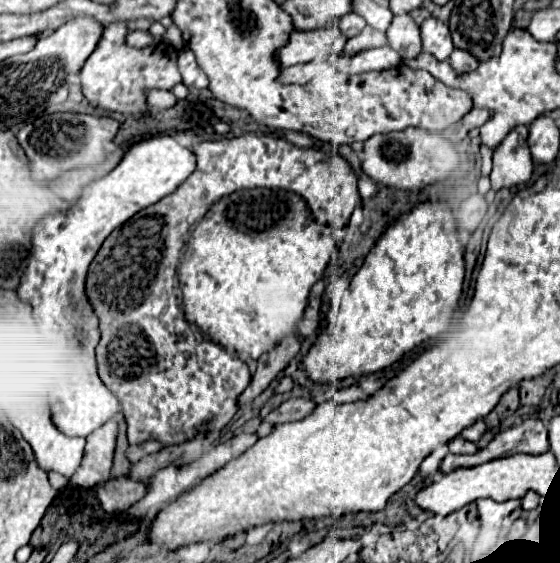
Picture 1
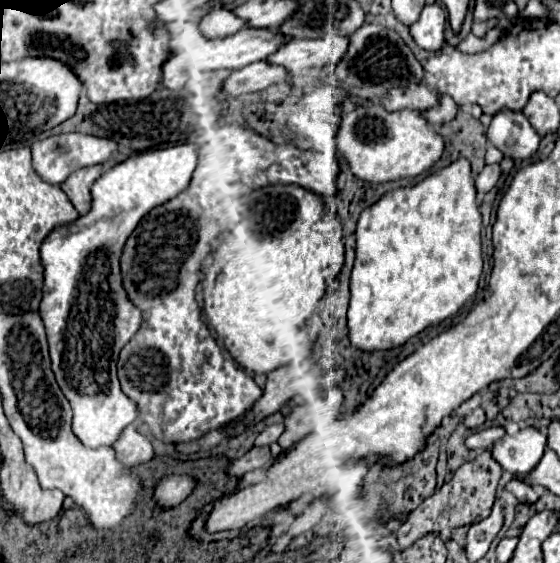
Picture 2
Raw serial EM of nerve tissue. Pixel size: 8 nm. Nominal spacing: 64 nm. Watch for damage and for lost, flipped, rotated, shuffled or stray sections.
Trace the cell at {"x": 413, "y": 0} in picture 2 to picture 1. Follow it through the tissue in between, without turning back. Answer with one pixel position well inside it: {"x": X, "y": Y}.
{"x": 404, "y": 37}

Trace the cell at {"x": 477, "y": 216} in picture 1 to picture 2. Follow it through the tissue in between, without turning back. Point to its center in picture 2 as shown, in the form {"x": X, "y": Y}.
{"x": 489, "y": 178}

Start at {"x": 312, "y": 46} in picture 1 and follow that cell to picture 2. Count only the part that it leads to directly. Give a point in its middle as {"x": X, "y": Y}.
{"x": 246, "y": 46}

